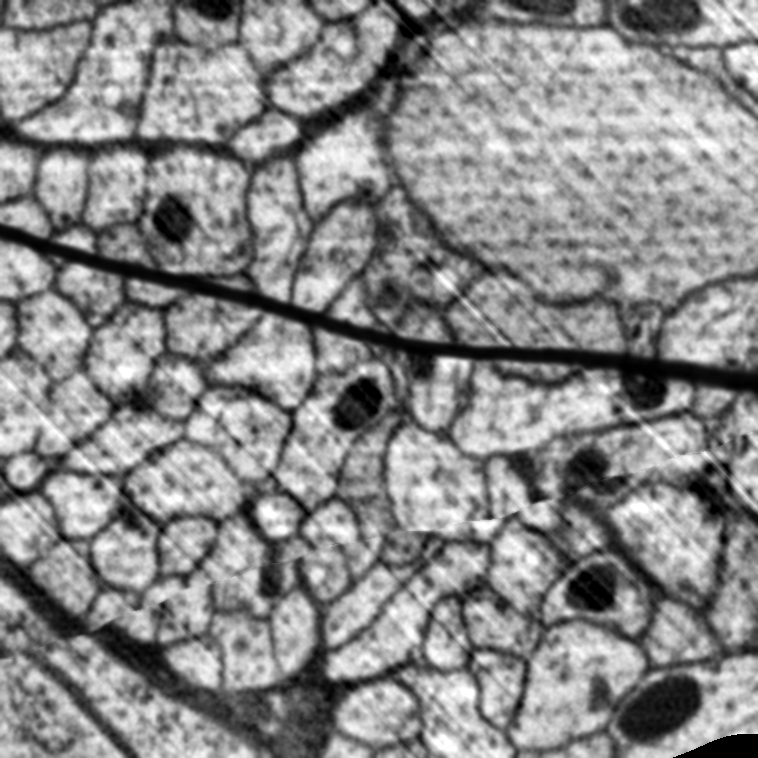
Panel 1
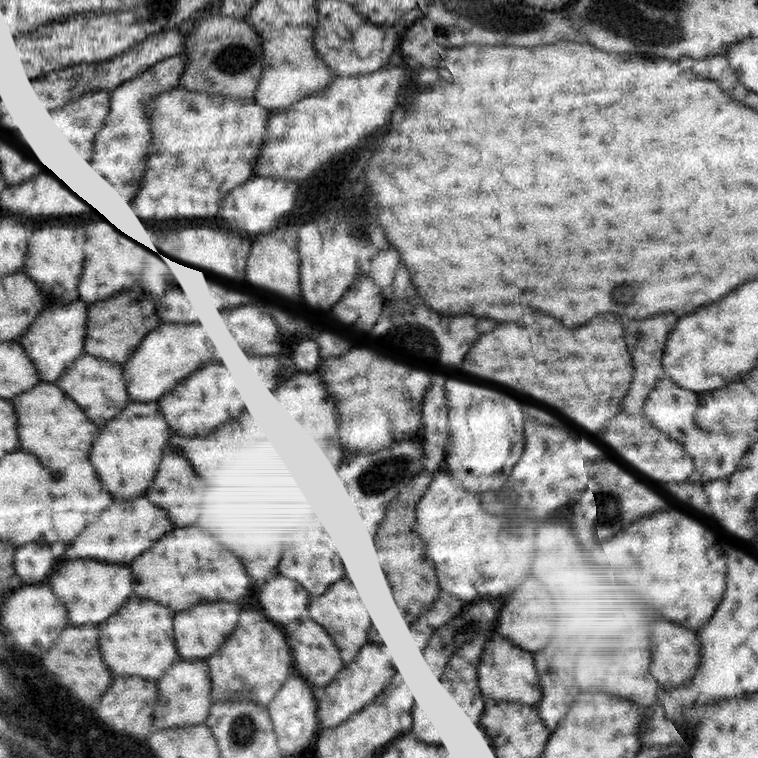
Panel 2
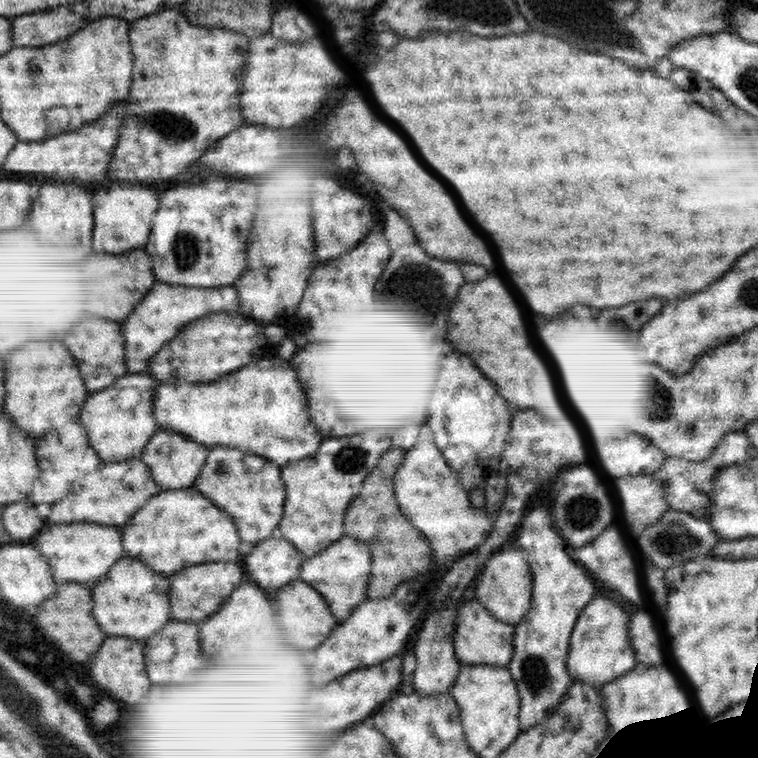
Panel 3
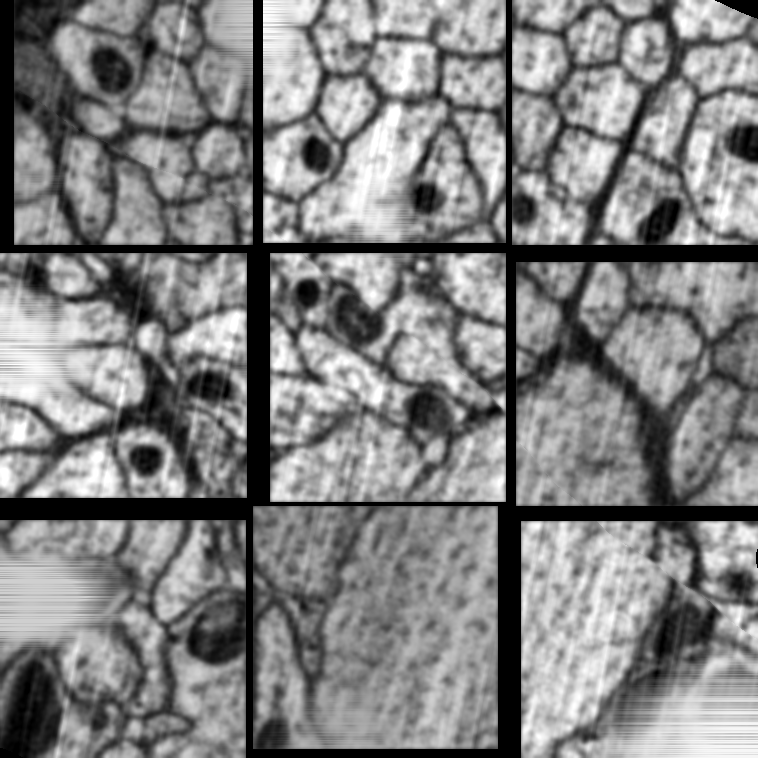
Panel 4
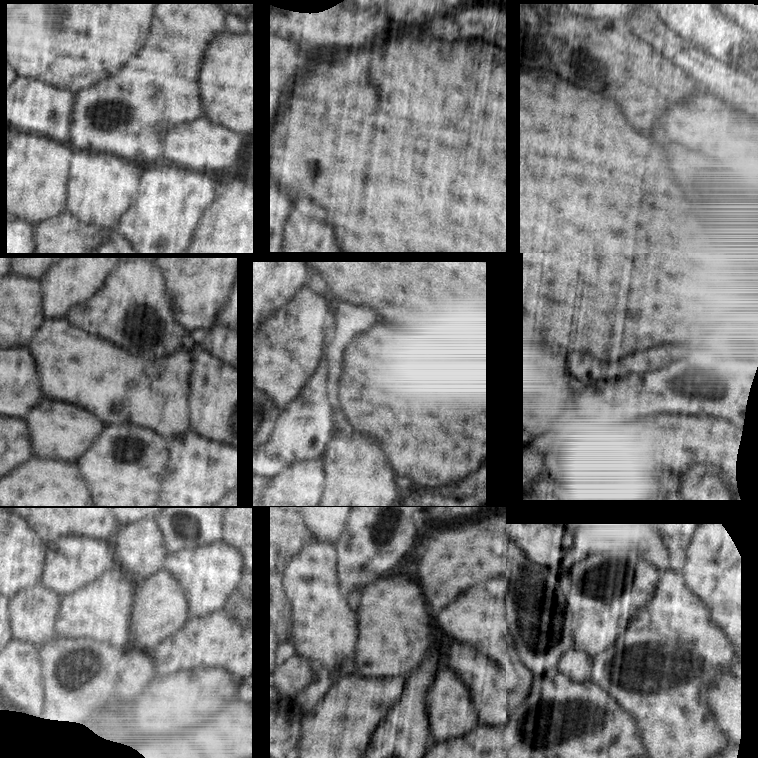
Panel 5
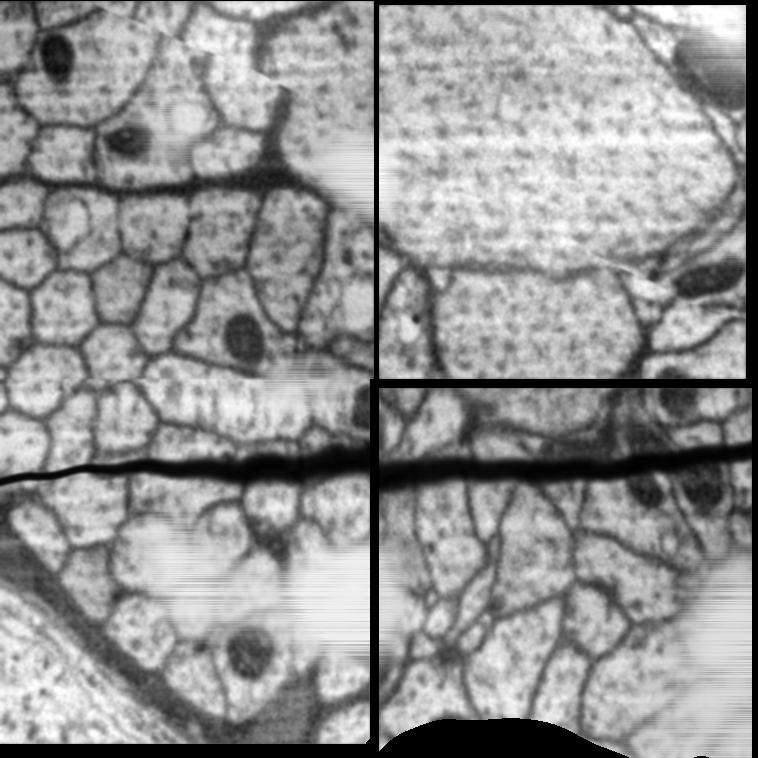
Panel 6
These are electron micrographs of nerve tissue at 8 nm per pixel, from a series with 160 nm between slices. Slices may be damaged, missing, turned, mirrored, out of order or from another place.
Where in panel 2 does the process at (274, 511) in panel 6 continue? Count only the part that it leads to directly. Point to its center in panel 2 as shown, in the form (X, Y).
(283, 601)

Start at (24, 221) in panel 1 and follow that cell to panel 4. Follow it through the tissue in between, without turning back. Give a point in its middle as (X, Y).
(593, 38)

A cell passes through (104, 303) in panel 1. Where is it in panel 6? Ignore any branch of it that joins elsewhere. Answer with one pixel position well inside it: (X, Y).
(114, 360)

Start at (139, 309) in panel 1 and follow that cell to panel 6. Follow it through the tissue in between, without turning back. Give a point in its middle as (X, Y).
(126, 418)

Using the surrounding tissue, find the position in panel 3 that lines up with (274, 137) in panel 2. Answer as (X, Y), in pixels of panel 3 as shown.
(286, 83)

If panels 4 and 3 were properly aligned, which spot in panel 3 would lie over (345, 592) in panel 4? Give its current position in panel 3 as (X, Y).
(577, 292)

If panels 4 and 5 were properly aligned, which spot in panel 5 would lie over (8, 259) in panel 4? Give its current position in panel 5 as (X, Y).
(292, 742)

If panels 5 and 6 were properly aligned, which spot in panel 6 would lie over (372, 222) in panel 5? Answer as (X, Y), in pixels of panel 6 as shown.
(411, 193)

